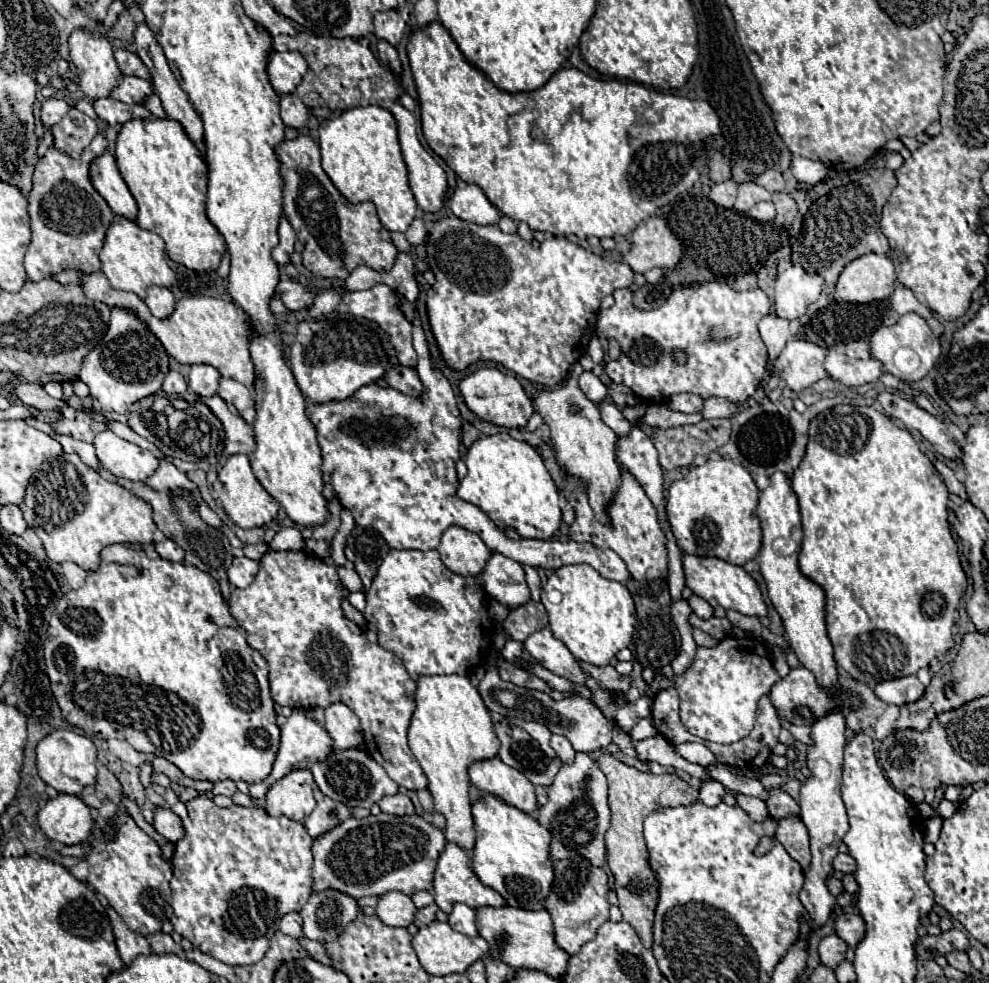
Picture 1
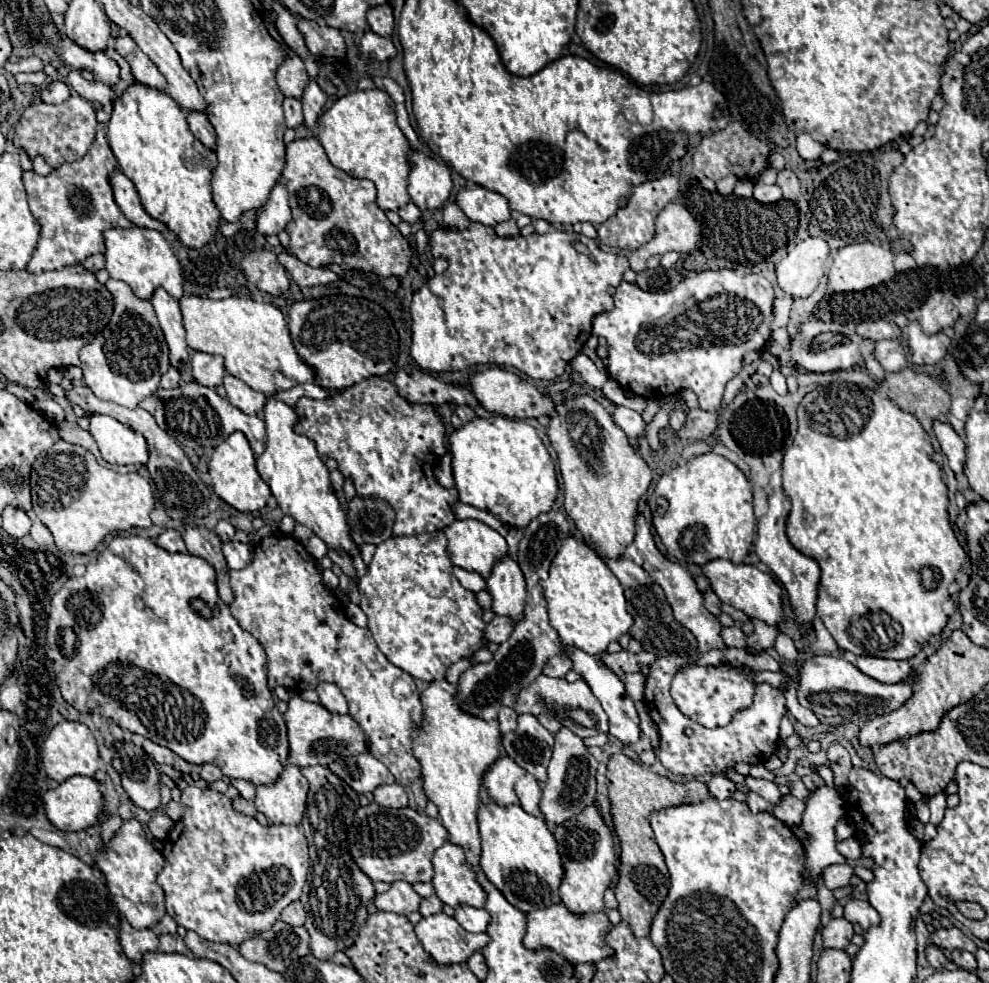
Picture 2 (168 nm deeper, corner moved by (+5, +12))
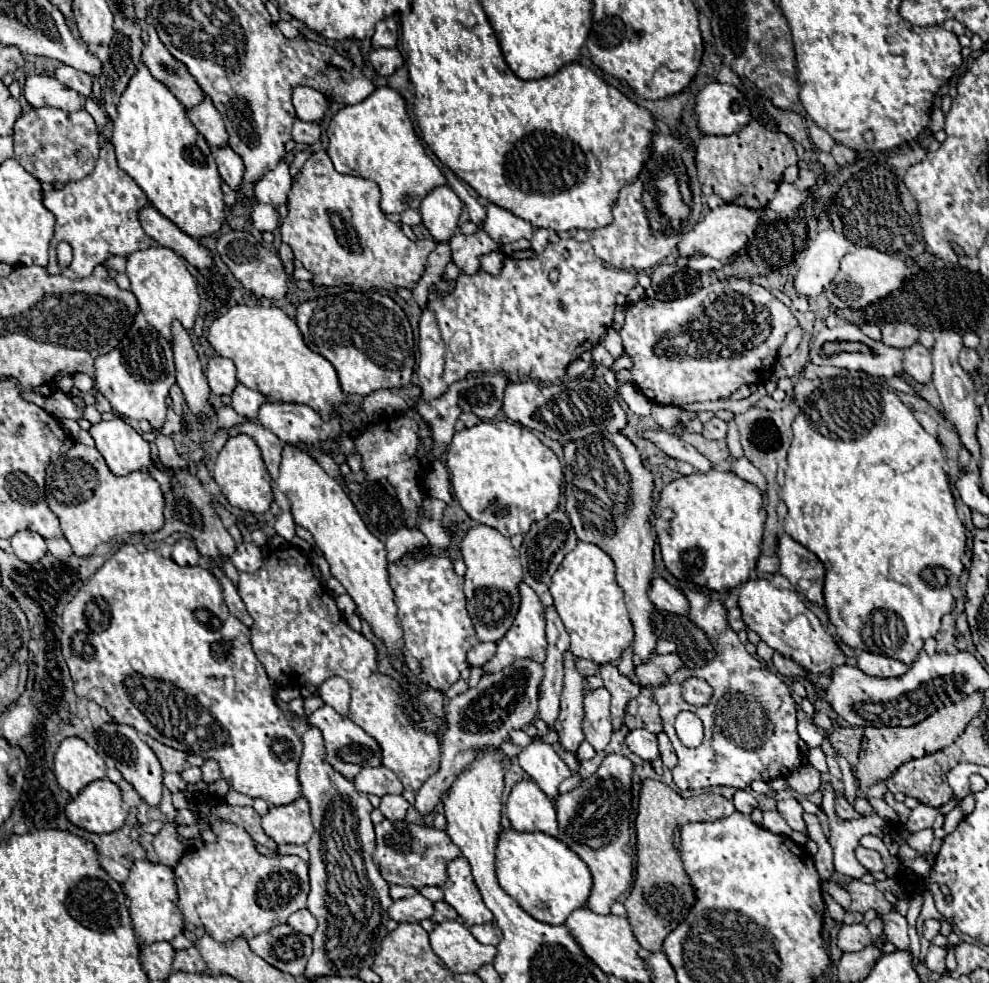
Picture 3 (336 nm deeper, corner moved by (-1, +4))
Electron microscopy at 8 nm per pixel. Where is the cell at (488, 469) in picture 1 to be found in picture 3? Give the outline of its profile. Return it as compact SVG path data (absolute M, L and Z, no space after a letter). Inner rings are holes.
M479 422L471 428L455 432L447 450L447 468L451 470L453 494L467 516L479 524L499 530L503 536L525 534L533 522L551 514L561 496L563 468L551 448L547 448L529 428L513 422Z

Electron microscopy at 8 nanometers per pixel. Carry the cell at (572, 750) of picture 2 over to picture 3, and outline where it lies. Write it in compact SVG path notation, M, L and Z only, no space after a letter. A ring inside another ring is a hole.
M567 650L563 654L565 678L563 678L563 694L561 694L561 710L555 722L555 730L559 732L559 742L565 750L577 752L577 746L585 740L581 722L583 722L583 696L587 680L575 668L577 658Z

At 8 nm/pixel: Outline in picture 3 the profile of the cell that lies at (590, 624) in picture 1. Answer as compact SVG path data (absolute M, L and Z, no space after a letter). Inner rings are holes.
M579 542L577 548L571 550L559 564L549 590L565 630L571 636L571 652L577 658L607 664L617 660L623 650L631 648L633 626L625 608L623 592L615 580L615 564L599 546Z

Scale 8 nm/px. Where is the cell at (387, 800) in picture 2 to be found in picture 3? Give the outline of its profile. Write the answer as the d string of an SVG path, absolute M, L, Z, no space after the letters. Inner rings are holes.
M383 796L381 798L381 806L379 810L383 812L383 816L391 822L395 820L405 820L405 812L409 808L409 802L403 796Z

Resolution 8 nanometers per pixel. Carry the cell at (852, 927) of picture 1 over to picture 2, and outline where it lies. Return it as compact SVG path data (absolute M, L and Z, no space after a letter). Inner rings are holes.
M849 900L845 906L843 918L849 920L851 924L859 924L863 930L867 930L879 922L877 912L873 910L873 906L869 906L867 900Z

